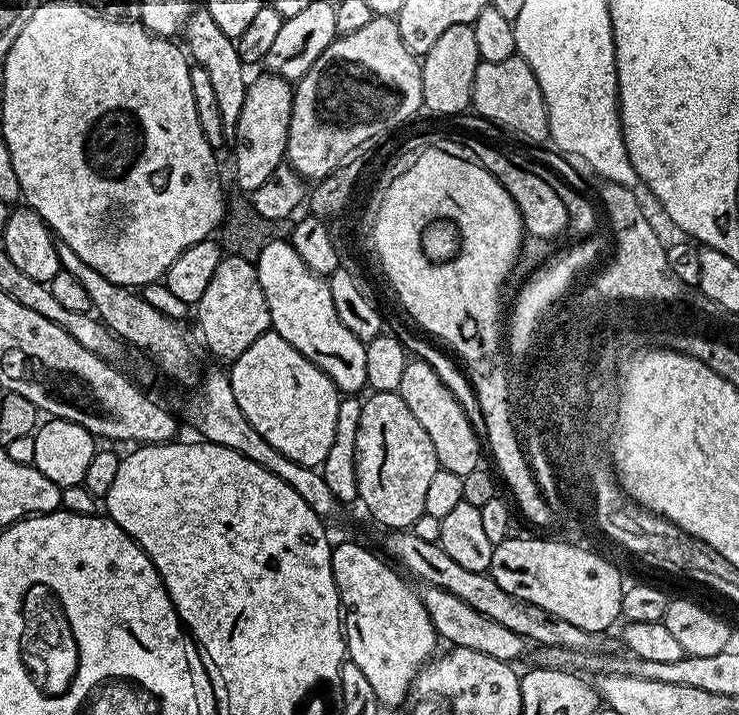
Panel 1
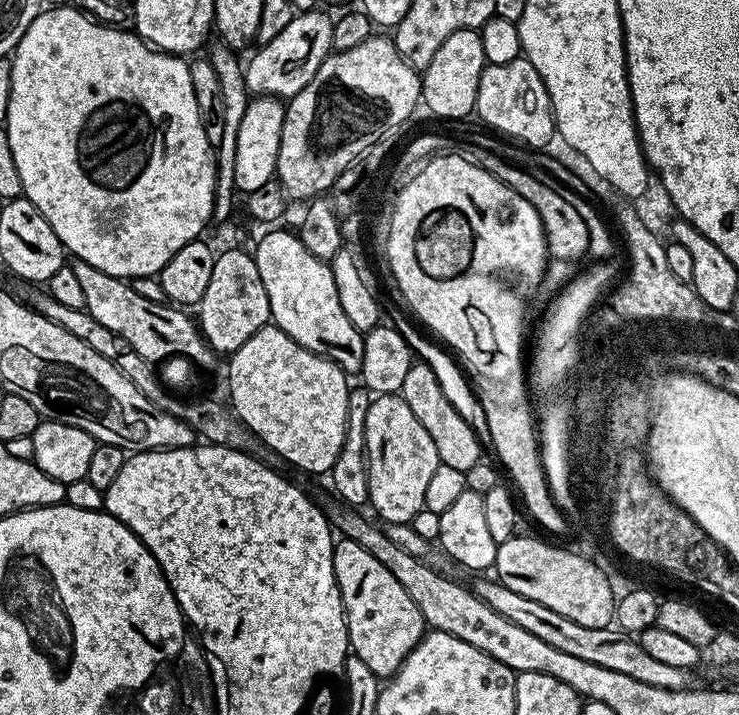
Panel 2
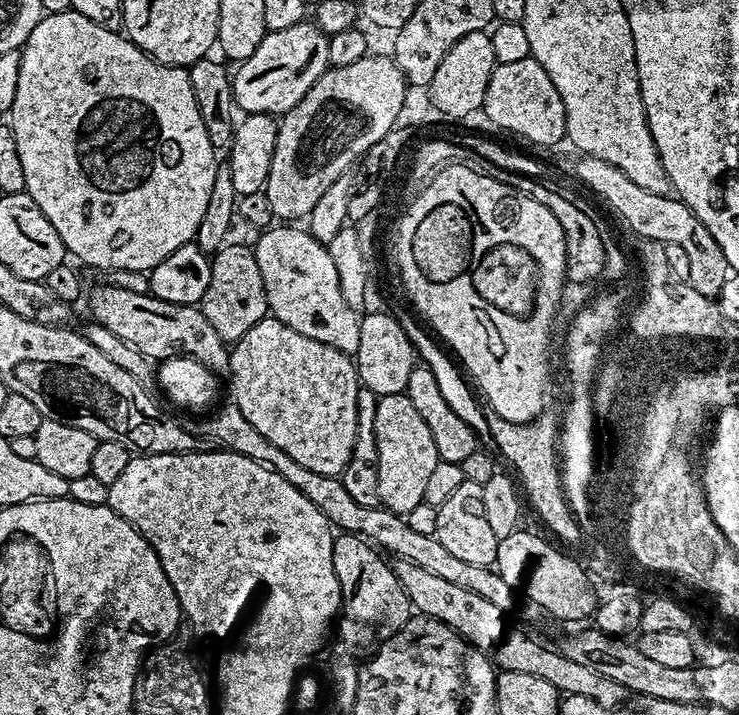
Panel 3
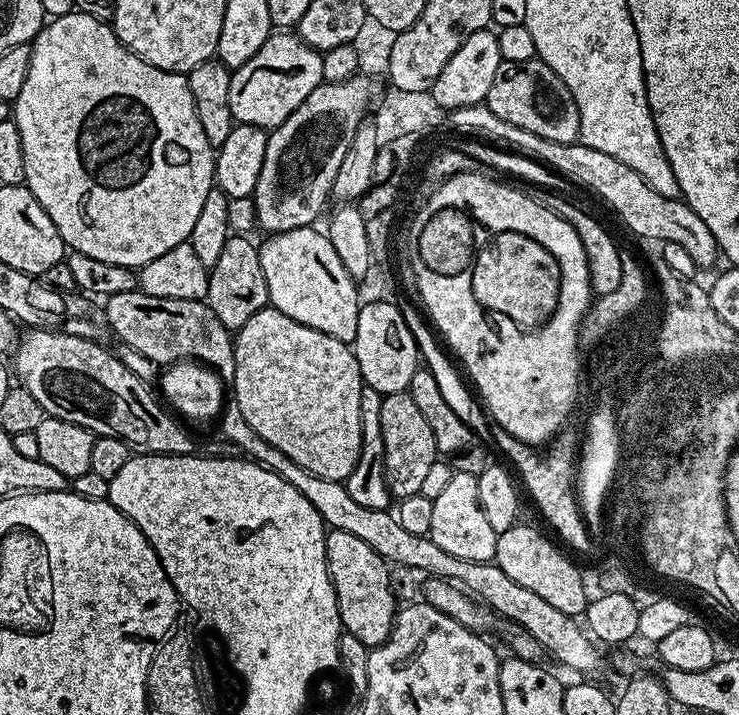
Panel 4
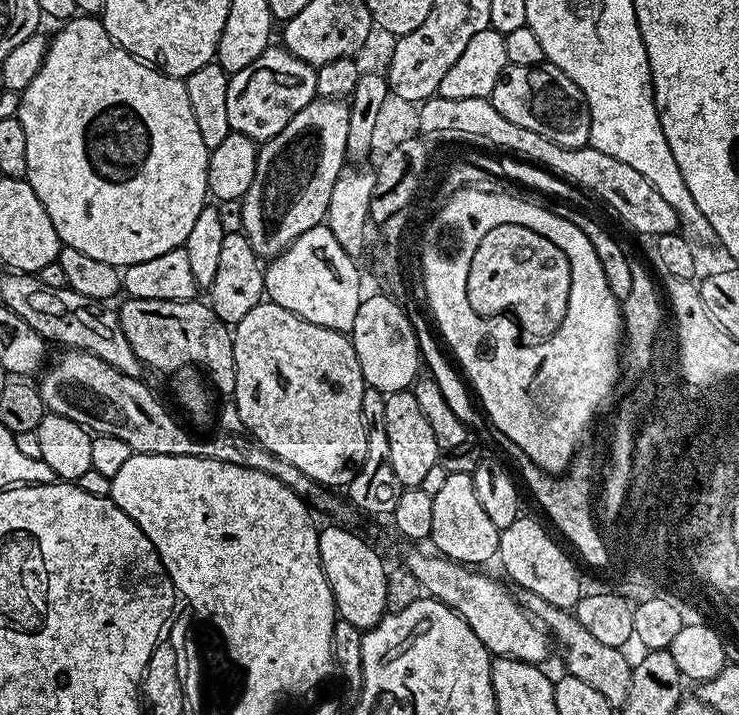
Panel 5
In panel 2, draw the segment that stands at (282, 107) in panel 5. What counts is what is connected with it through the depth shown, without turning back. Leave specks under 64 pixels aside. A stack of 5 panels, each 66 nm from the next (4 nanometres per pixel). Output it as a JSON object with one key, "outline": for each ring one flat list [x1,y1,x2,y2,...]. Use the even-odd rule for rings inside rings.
{"outline":[[321,10,301,12,297,14,270,42,260,44,257,52,253,54,244,64,244,77,249,93,257,96,274,96,277,98,291,98,297,96,314,78,318,66,333,51,332,46,332,25,333,17,327,16]]}

